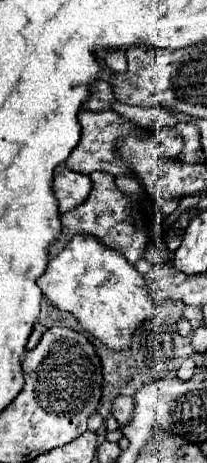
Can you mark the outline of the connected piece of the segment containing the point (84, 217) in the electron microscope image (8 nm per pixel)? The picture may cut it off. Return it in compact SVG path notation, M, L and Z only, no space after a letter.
M96 171L90 175L90 179L92 179L92 191L90 191L88 199L82 205L78 205L76 209L62 213L62 217L60 217L62 235L56 241L56 245L52 245L52 249L48 249L50 257L56 257L70 243L70 237L74 237L74 233L86 233L86 235L94 235L102 243L122 251L126 255L126 259L132 265L136 265L140 259L144 259L144 251L146 251L144 245L150 243L149 226L143 213L139 209L133 208L132 199L118 189L114 175Z

